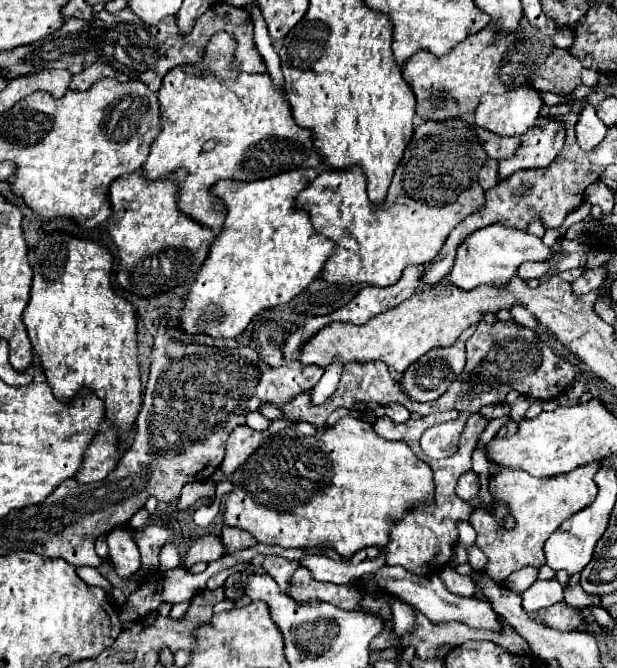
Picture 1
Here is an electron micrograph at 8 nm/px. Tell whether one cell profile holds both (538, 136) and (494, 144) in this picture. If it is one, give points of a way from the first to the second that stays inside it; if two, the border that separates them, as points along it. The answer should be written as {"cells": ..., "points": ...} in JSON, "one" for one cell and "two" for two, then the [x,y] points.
{"cells":"two","points":[[499,162],[504,159],[511,159],[513,156],[515,156],[517,148],[520,148],[521,145],[521,136]]}

